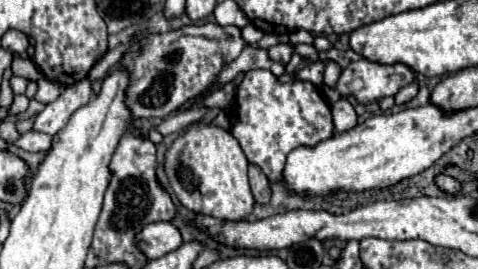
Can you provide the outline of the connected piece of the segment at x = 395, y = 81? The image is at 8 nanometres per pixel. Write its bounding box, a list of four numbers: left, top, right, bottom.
[328,59,416,103]

